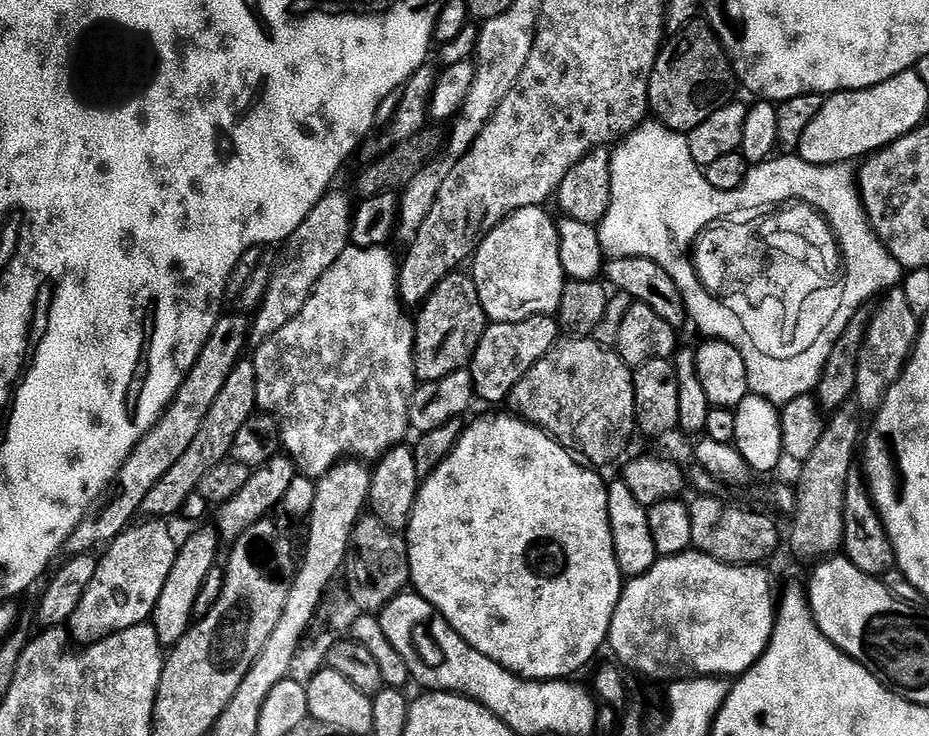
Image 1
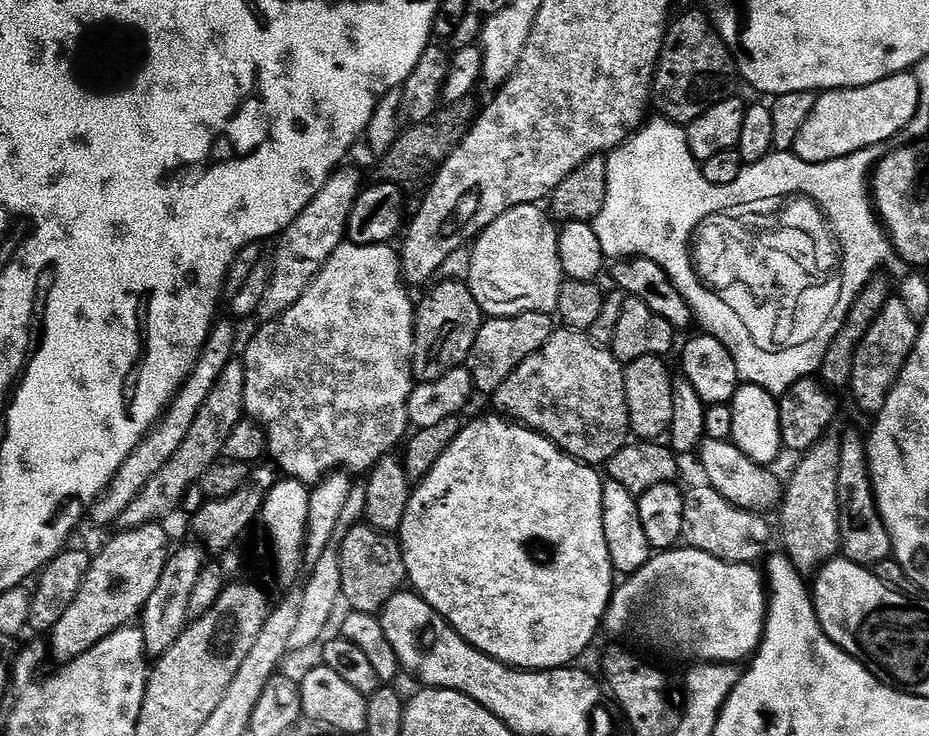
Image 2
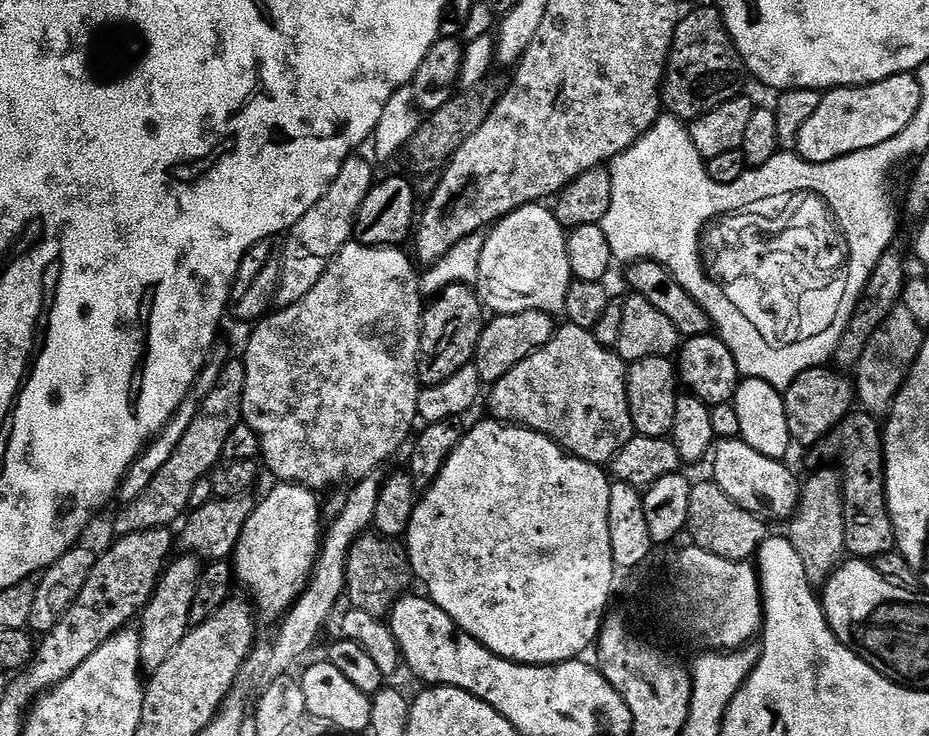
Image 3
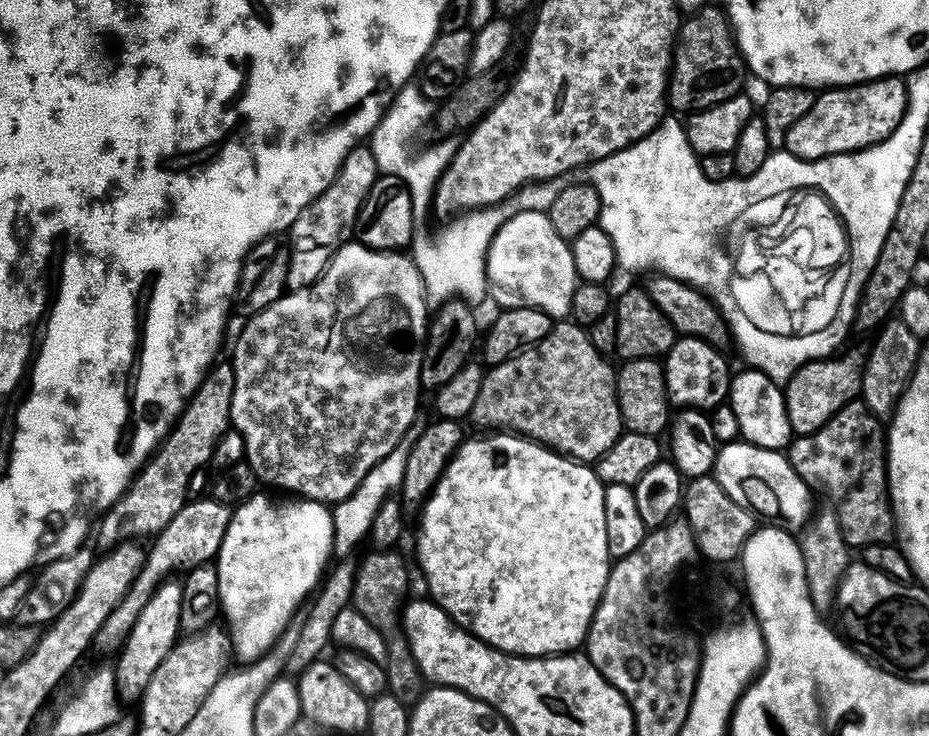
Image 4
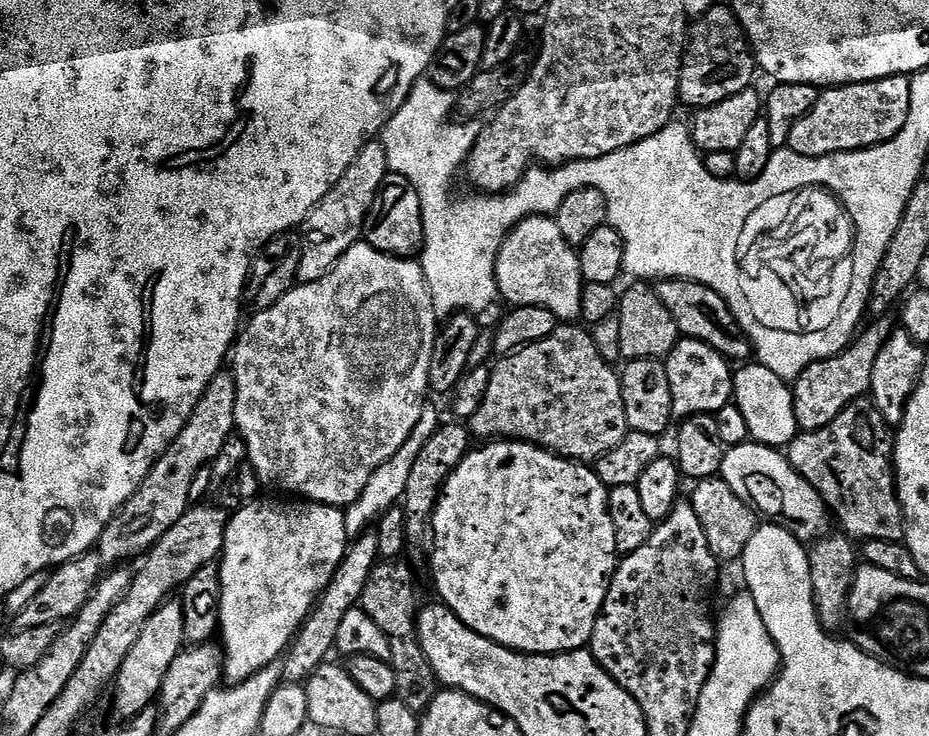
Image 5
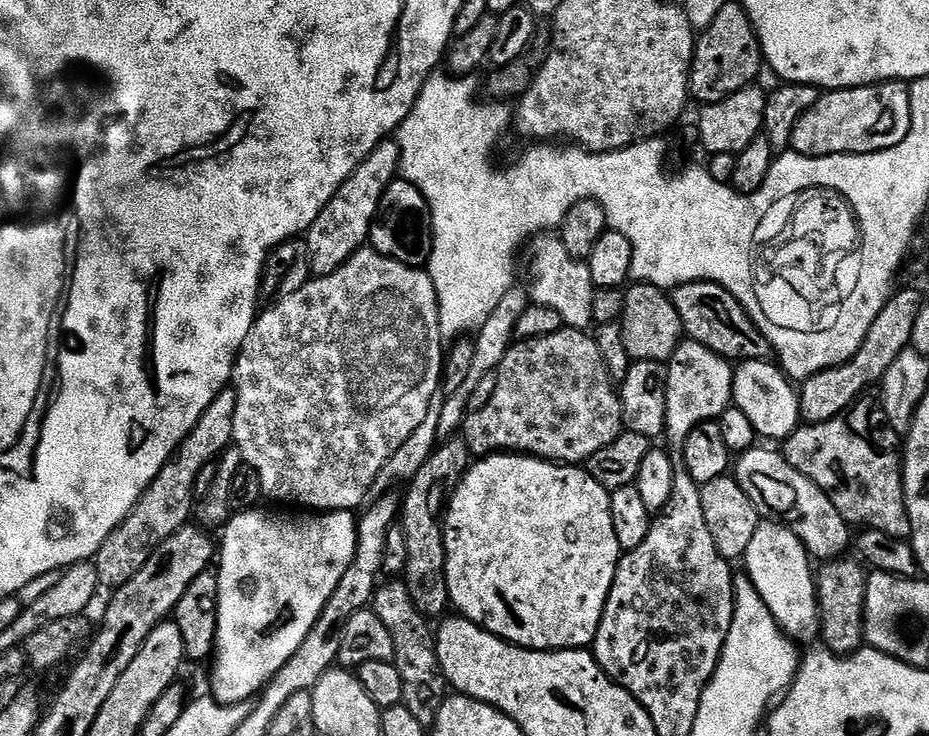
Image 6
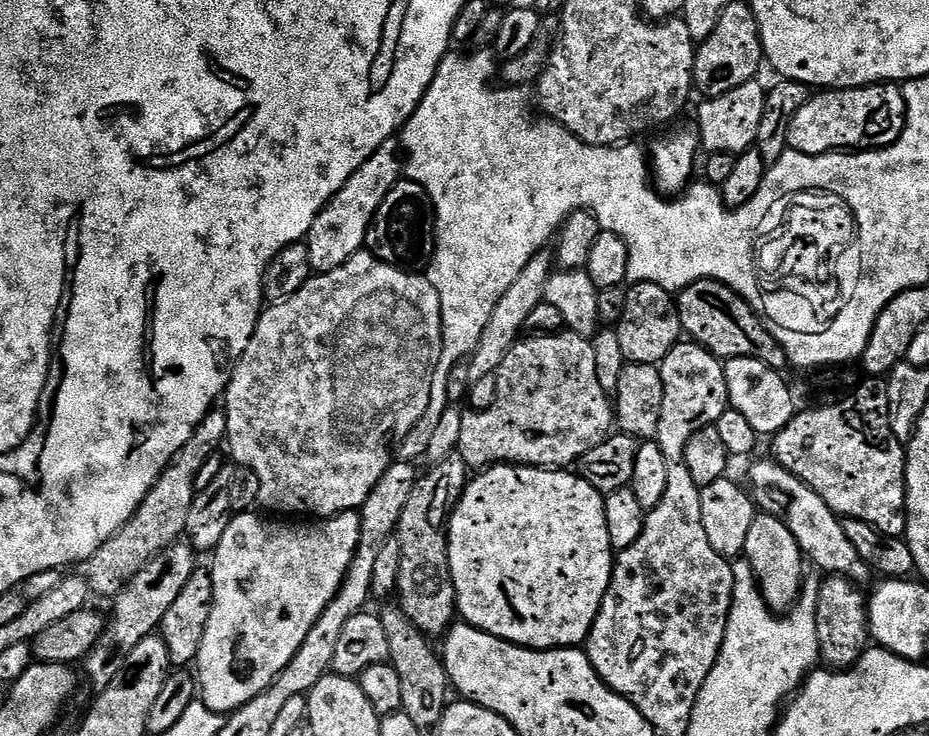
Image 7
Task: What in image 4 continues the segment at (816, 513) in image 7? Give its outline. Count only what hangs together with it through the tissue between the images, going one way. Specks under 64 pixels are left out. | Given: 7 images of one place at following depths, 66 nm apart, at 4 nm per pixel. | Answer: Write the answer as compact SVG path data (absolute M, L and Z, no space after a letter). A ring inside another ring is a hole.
M747 442L723 445L720 449L720 456L716 460L714 473L716 481L734 498L734 502L741 504L743 508L751 509L757 517L771 522L775 527L785 530L803 530L808 527L813 515L812 492L807 480L798 474L798 470L792 465L791 459L783 451L772 451L762 449Z

